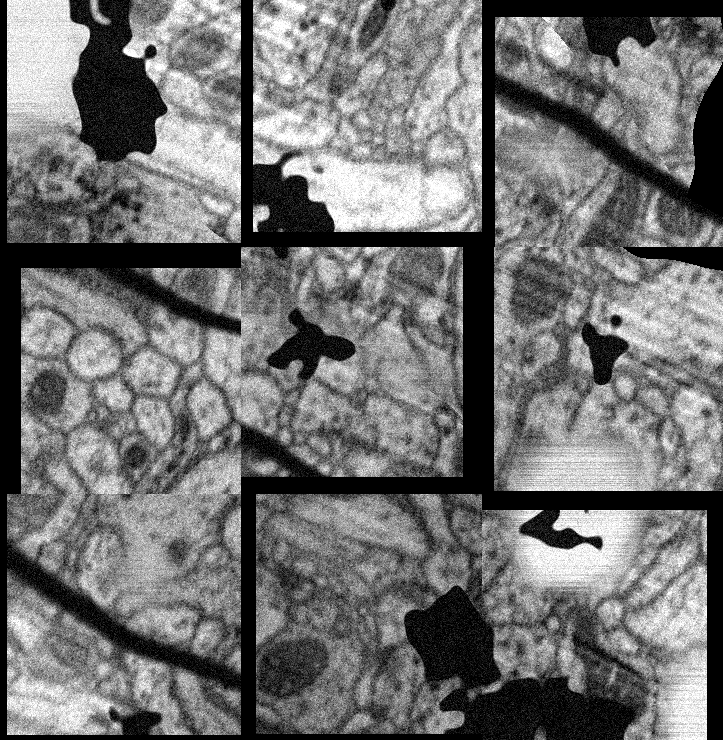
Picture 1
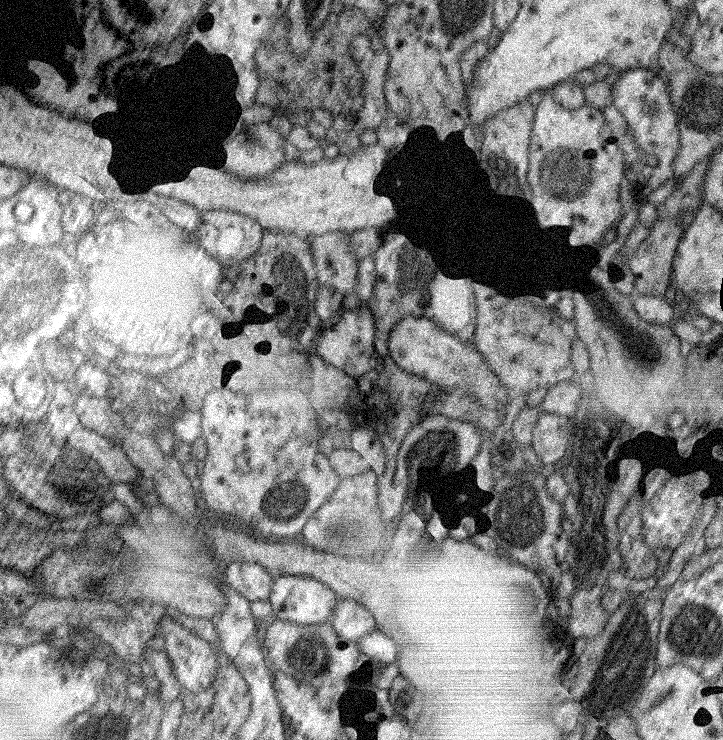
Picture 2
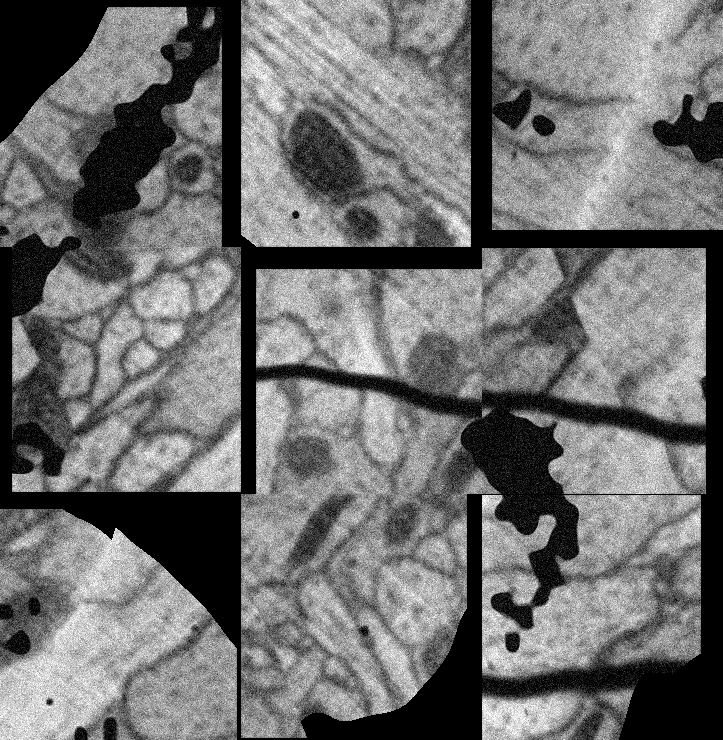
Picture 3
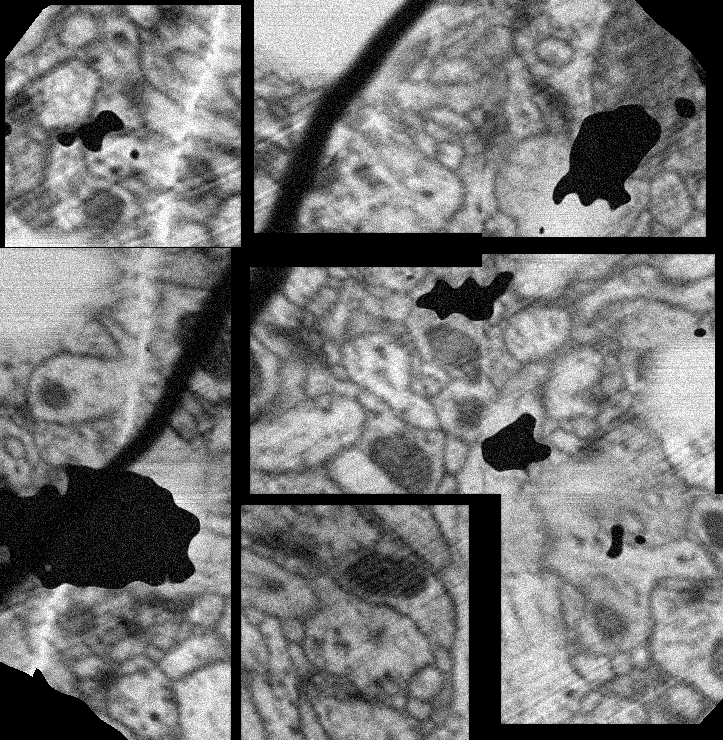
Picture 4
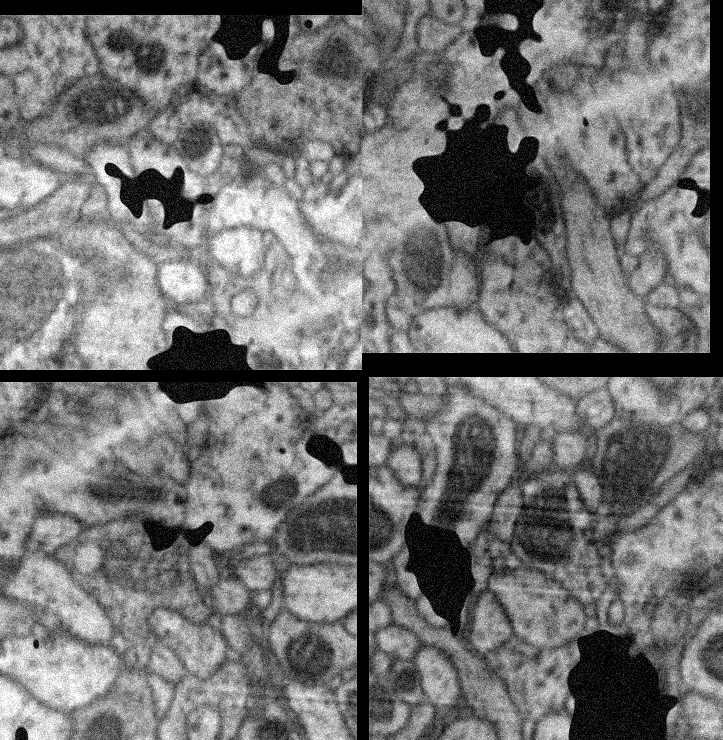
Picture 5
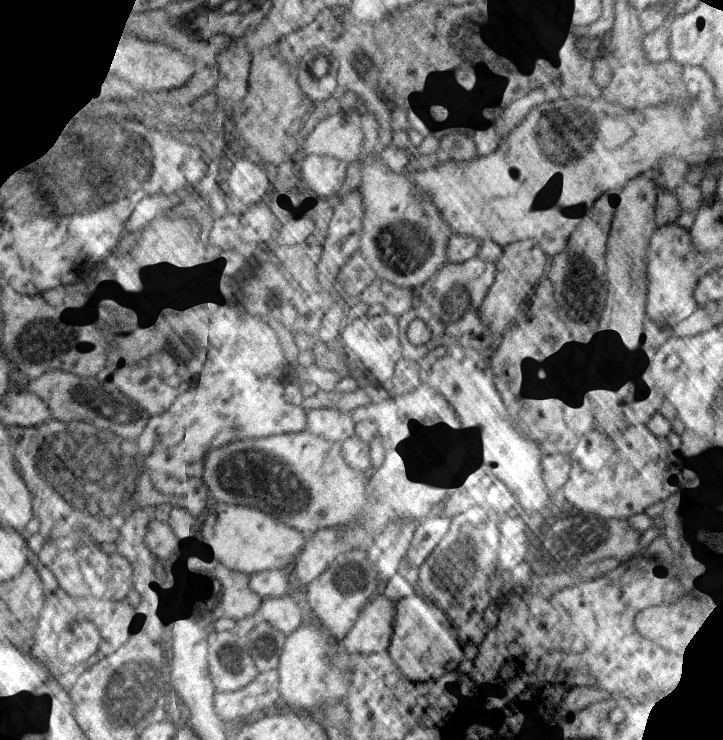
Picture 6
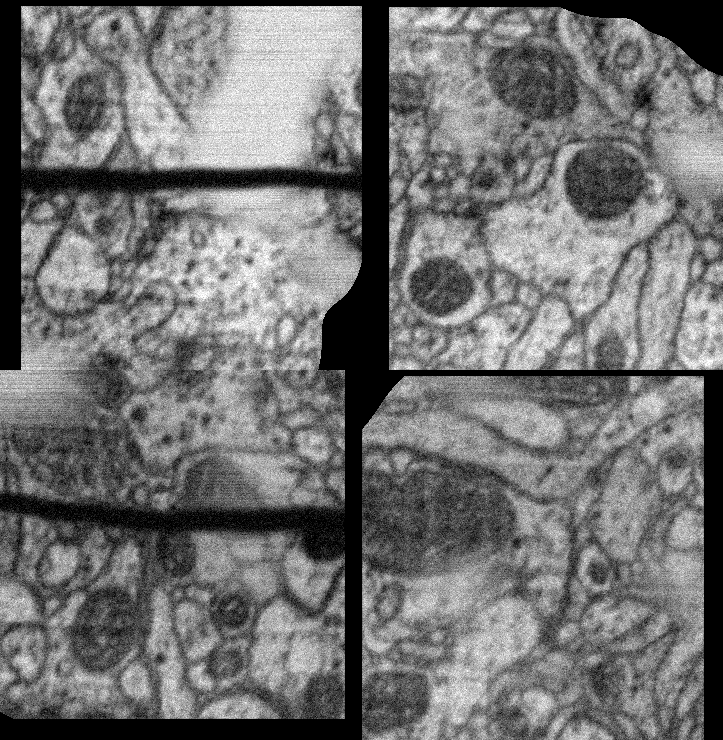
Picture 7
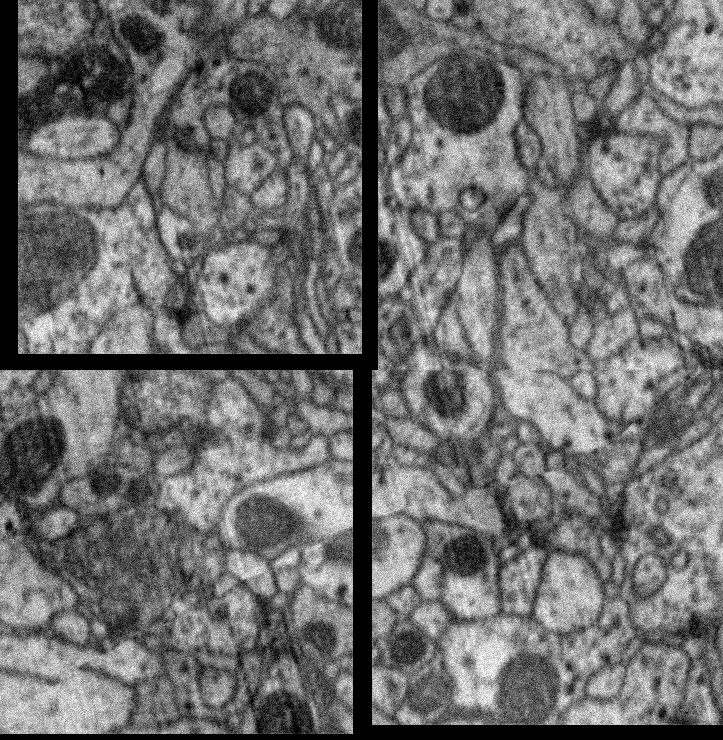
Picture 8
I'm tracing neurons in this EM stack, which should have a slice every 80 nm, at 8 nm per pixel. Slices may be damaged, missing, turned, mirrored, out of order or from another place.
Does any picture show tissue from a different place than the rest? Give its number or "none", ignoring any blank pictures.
3

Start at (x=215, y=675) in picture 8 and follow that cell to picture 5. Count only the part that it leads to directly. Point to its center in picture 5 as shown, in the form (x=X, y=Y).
(x=204, y=725)

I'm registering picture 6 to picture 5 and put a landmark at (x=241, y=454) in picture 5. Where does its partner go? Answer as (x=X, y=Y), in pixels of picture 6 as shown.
(x=216, y=377)

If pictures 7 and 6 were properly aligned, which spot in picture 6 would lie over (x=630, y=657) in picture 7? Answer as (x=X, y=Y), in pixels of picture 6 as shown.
(x=284, y=255)

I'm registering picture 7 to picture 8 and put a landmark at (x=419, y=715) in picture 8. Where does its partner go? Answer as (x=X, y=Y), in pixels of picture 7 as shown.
(x=213, y=679)

